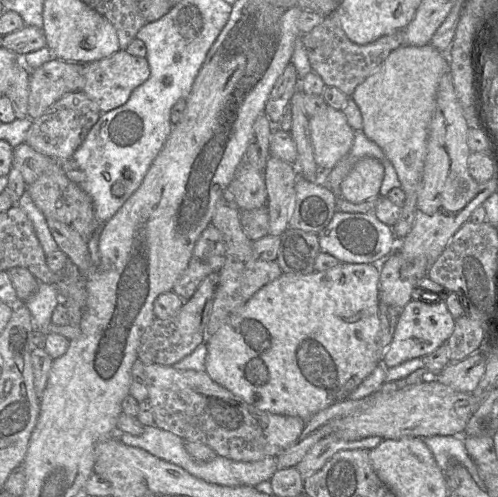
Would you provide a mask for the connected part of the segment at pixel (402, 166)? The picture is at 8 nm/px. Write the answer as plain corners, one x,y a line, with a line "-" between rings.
431,44
424,46
403,45
393,50
382,65
361,84
359,84
351,99
358,106
363,119
363,133
375,142
393,164
401,187
405,192
405,202
401,216
392,229
397,241
402,240
411,230
417,209
418,194
426,157
428,127
436,106
438,83
443,74
450,71
447,54
438,51

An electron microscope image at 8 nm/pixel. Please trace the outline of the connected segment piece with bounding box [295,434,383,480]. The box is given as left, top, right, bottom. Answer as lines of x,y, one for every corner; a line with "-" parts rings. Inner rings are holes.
332,434
315,443
295,467
305,480
319,471
335,453
352,449
371,450
382,440
381,437
371,436
356,441
345,441

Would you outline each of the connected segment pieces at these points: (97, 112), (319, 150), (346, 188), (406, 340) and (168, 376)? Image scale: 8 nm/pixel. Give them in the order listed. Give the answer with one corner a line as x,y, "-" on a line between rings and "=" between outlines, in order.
84,92
67,93
39,118
33,120
25,143
55,161
72,158
101,115
102,112
98,104
=
329,105
308,118
315,162
321,171
329,172
350,151
354,130
349,126
344,114
=
364,157
356,162
342,181
340,196
352,203
378,198
383,178
382,163
376,158
=
411,299
402,309
391,343
386,349
382,364
386,368
397,366
413,358
422,358
447,342
455,327
456,319
449,312
445,300
426,302
=
147,364
144,373
154,425
185,441
205,444
225,458
253,462
277,457
304,430
306,420
260,410
213,381
205,371

